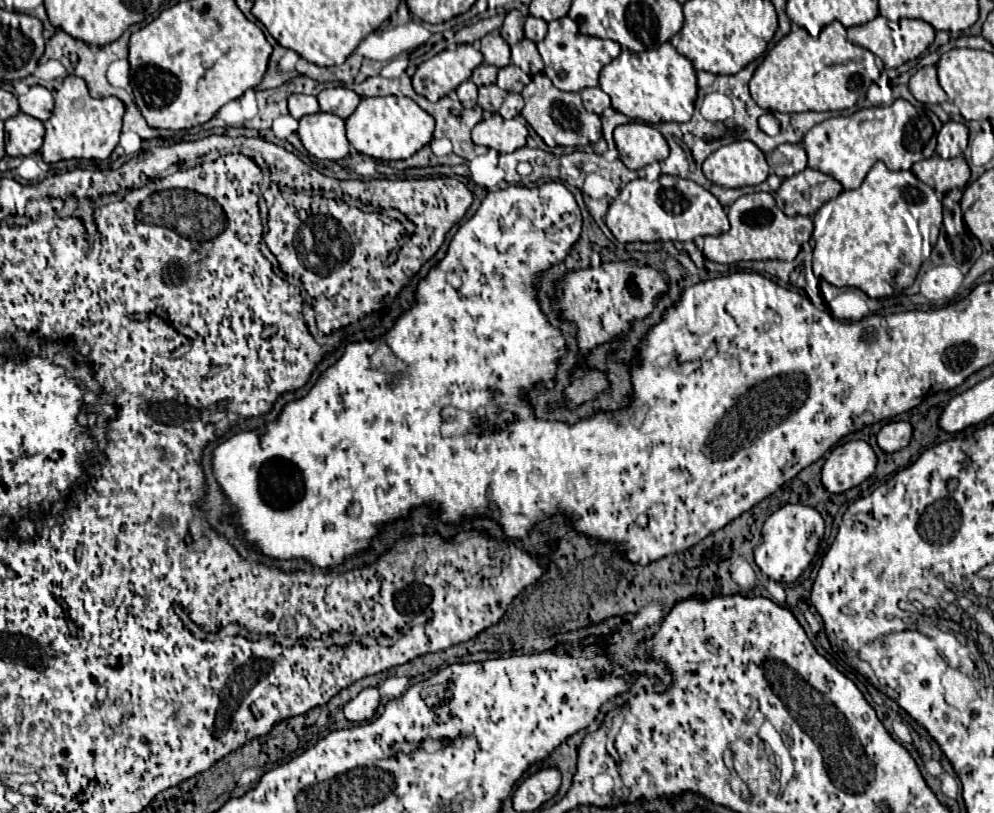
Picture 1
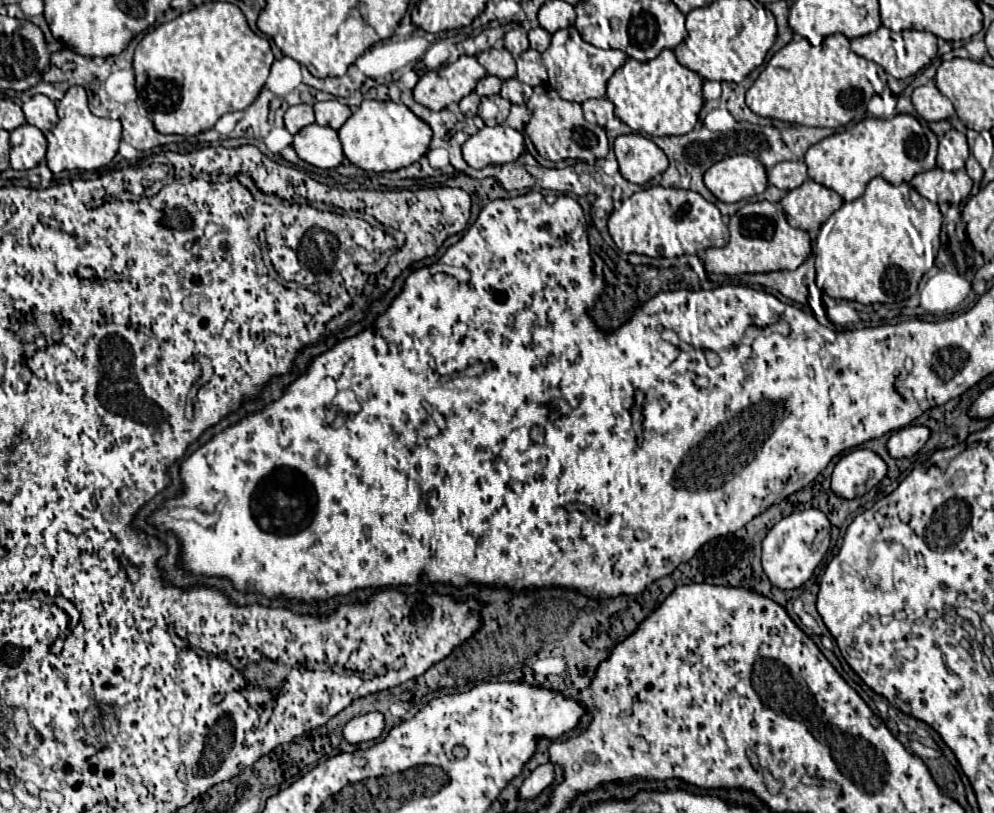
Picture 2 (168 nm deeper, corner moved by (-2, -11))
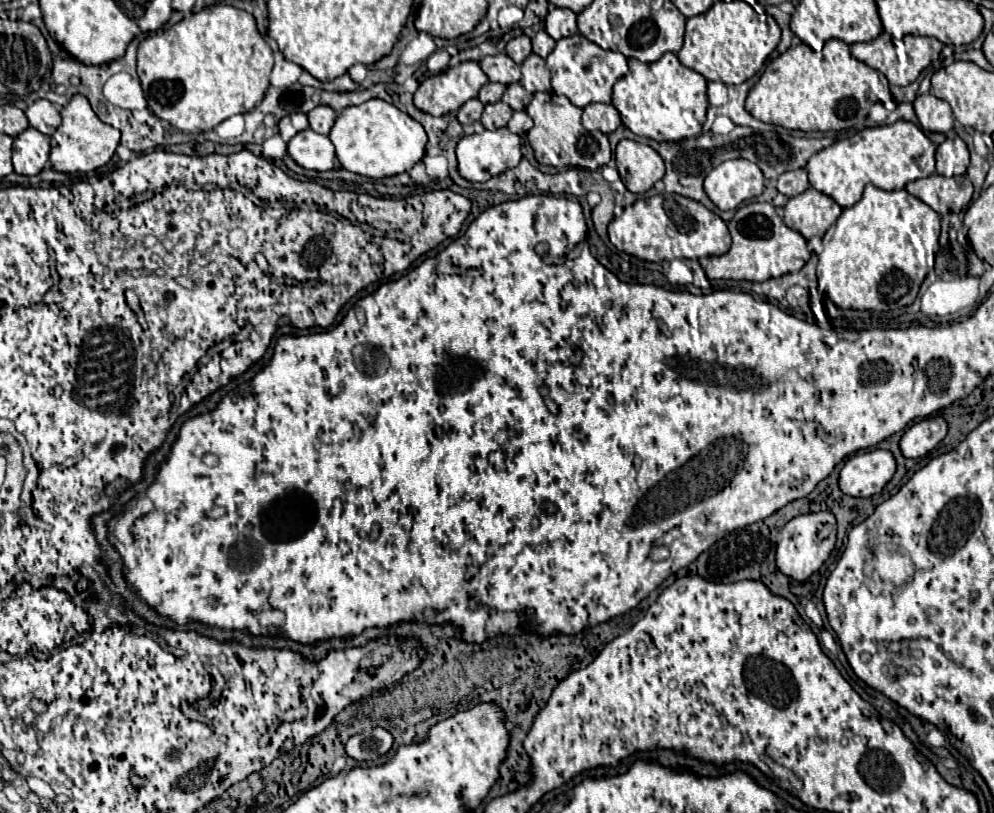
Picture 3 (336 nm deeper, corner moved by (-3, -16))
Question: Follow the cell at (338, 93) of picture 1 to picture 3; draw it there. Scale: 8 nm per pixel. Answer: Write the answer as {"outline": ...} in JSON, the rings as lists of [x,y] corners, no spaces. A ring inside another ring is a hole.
{"outline":[[[315,106],[309,114],[309,128],[319,132],[319,134],[327,134],[331,130],[331,126],[335,124],[335,110],[333,108],[327,108],[327,106]]]}

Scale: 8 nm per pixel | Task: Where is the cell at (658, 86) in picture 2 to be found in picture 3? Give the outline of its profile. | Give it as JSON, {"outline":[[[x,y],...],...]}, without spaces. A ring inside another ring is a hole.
{"outline":[[[667,52],[661,60],[657,60],[653,64],[629,60],[629,74],[615,82],[611,104],[619,110],[623,124],[633,134],[643,136],[643,138],[651,138],[657,142],[675,142],[675,140],[683,140],[683,138],[701,134],[701,128],[705,122],[705,104],[707,104],[705,102],[705,88],[707,88],[707,80],[699,72],[683,66],[673,52]]]}

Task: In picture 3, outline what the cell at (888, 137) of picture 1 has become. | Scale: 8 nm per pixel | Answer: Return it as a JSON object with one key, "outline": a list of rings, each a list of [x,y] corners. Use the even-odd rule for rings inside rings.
{"outline":[[[907,120],[865,128],[853,138],[843,138],[829,148],[823,148],[807,162],[809,182],[815,190],[831,196],[841,208],[859,202],[863,188],[873,184],[881,190],[901,190],[907,182],[927,178],[935,172],[935,144],[919,126]]]}

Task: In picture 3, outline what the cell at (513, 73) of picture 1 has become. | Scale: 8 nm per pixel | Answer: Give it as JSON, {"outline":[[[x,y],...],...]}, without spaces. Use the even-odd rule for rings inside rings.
{"outline":[[[511,84],[511,86],[507,86],[507,90],[505,90],[501,100],[505,104],[509,104],[513,110],[525,110],[527,104],[531,102],[531,98],[533,96],[521,84]]]}

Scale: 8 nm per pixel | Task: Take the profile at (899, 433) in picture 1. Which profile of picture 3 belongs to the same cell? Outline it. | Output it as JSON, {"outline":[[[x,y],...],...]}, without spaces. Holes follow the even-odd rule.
{"outline":[[[929,416],[925,420],[915,422],[911,428],[905,430],[901,438],[901,452],[907,458],[925,456],[933,450],[947,434],[947,420],[943,416]]]}

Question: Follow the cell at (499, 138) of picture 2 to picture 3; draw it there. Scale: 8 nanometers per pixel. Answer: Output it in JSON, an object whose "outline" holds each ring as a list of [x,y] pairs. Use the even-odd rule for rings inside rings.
{"outline":[[[499,128],[493,132],[483,130],[481,134],[463,136],[455,148],[457,162],[459,162],[459,174],[469,182],[487,182],[491,176],[499,176],[501,172],[515,168],[520,163],[523,157],[521,147],[521,137],[509,132],[507,128]]]}

